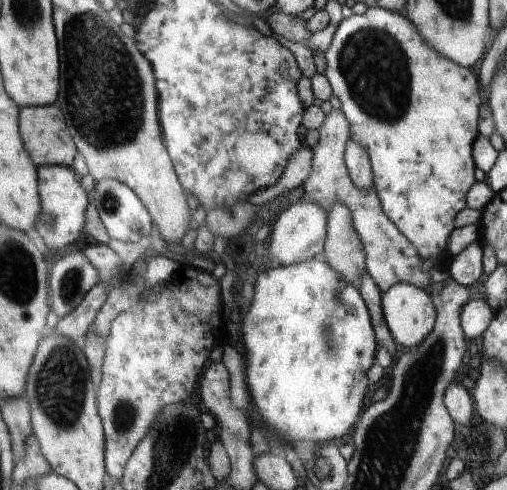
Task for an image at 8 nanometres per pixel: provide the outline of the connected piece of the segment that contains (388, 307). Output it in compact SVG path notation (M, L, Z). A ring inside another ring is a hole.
M409 283L392 286L385 294L382 294L381 304L387 328L401 350L412 350L430 336L433 324L436 324L437 312L431 302L431 296L425 290L421 290L421 287Z

